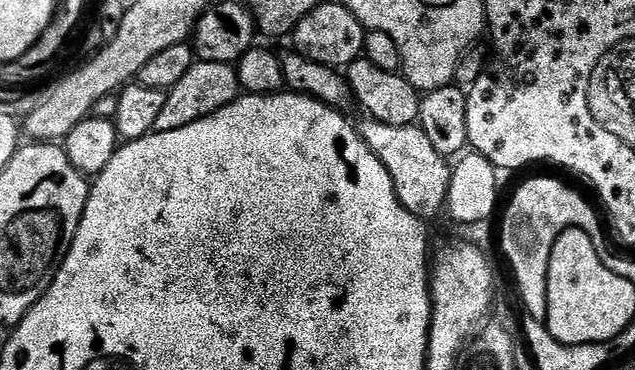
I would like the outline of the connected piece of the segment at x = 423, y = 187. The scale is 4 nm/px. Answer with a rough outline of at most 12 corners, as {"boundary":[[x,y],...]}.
{"boundary":[[414,125],[360,132],[418,219],[446,208],[451,166]]}

